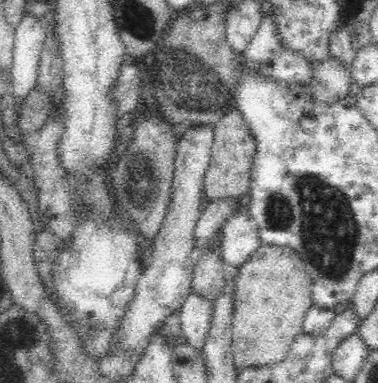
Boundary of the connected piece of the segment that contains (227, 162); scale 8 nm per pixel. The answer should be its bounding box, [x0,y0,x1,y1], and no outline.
[202,111,254,204]

